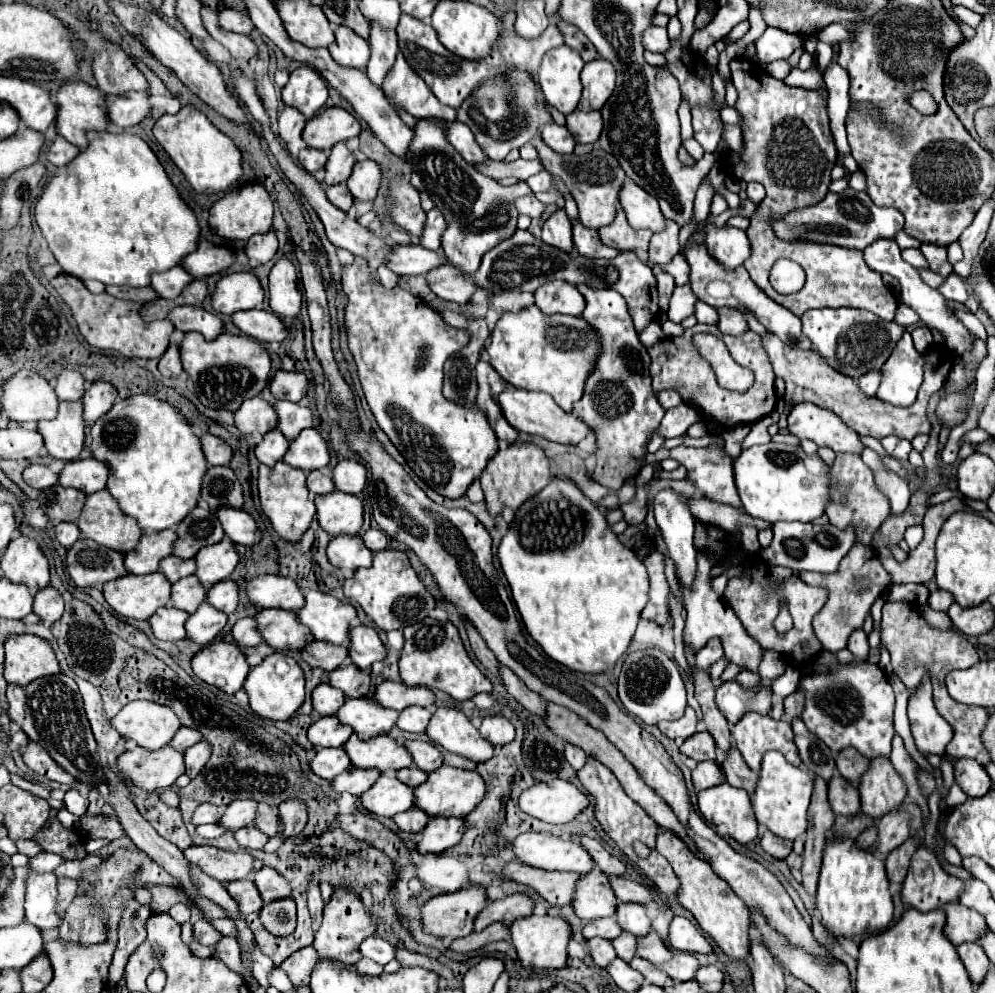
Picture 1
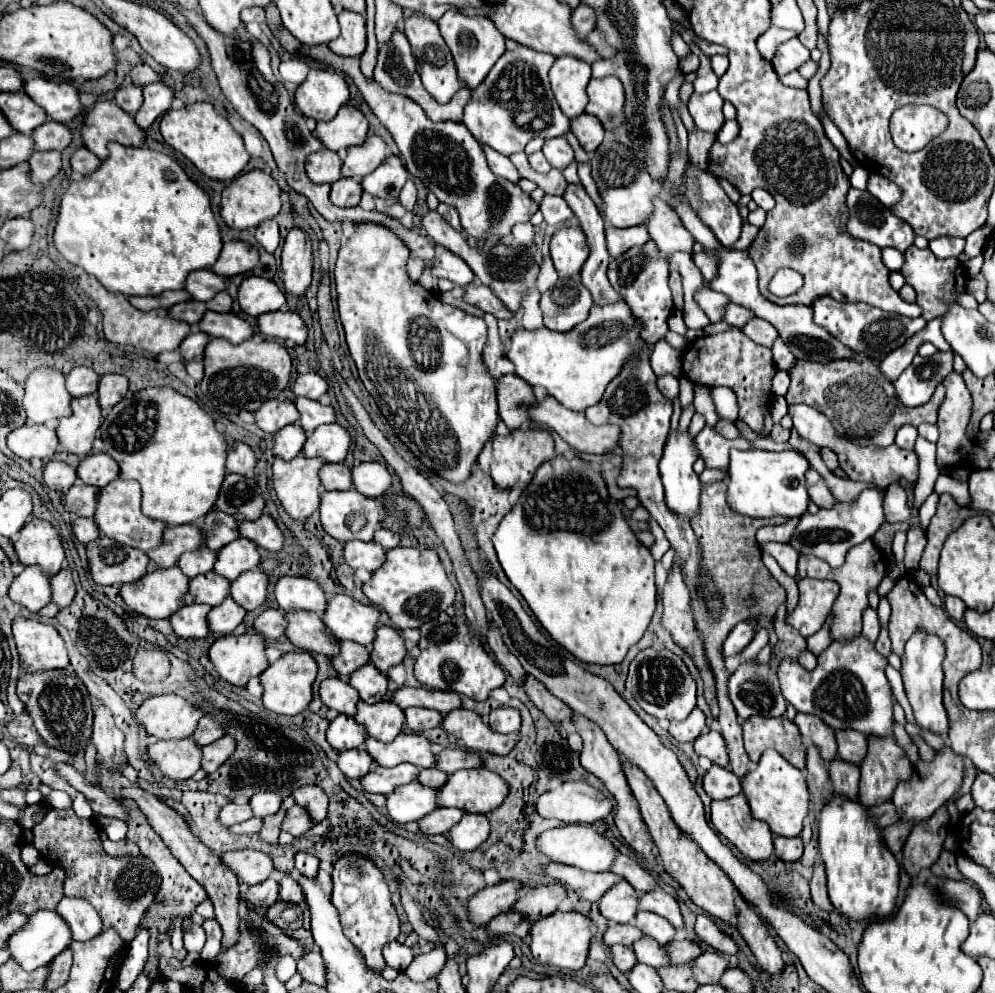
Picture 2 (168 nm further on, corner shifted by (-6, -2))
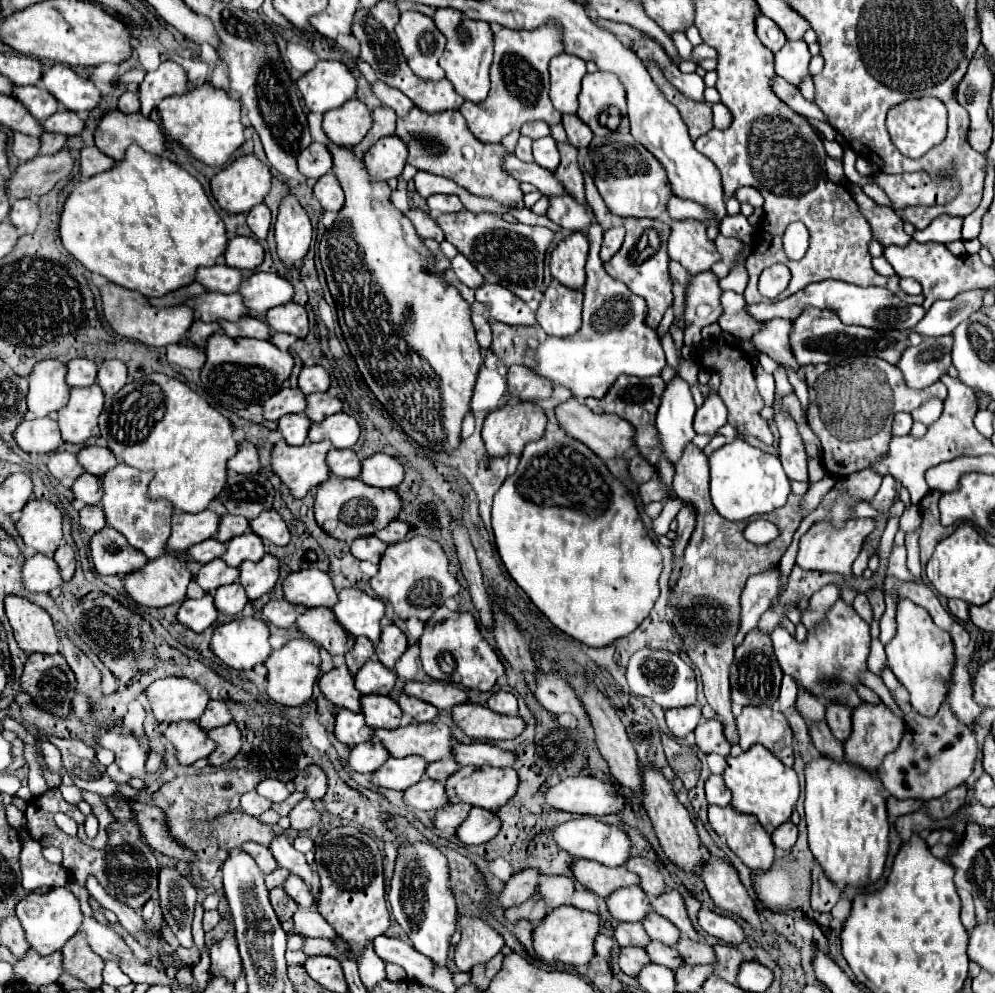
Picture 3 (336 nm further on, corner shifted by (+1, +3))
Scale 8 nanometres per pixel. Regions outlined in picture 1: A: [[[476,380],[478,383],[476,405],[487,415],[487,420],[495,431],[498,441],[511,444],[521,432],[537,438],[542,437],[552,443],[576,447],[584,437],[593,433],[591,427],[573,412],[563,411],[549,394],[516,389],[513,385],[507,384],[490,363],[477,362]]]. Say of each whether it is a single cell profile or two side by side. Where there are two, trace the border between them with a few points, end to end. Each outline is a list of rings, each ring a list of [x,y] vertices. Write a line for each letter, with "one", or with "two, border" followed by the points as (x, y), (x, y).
A: two, border (508, 384), (497, 397), (497, 404), (504, 418), (518, 432)

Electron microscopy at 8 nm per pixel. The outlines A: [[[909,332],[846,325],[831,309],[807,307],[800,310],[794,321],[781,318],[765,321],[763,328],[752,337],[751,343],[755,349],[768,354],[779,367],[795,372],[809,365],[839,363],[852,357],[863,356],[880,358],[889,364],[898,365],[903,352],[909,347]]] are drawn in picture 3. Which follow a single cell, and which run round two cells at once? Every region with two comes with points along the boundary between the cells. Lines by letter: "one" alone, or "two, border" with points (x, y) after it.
A: two, border (792, 321), (788, 342), (796, 363), (800, 367)

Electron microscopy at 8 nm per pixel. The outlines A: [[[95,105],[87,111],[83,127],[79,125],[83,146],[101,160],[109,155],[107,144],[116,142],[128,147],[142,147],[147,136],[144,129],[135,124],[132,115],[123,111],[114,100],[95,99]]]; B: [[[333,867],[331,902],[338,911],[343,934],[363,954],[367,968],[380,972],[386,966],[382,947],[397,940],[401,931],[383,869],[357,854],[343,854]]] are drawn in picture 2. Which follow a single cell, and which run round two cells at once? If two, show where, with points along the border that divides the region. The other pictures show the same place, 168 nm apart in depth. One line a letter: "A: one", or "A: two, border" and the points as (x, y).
A: one
B: one

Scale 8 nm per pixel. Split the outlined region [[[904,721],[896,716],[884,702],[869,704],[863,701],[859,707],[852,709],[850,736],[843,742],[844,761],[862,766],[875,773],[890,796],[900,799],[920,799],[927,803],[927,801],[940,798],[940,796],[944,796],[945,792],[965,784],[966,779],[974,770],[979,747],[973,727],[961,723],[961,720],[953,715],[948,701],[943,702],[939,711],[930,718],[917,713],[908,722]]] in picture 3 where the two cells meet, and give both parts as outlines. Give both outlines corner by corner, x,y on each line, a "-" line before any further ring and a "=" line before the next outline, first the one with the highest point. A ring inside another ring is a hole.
863,701
852,709
850,736
843,742
844,761
855,764
875,773
884,756
896,751
905,732
905,720
899,718
884,702
872,704
=
945,701
934,716
927,718
917,713
905,722
902,741
896,751
884,756
875,776
881,780
883,788
890,796
920,799
927,803
966,783
978,756
979,747
976,741
973,727
961,723
961,720
953,715
948,701

